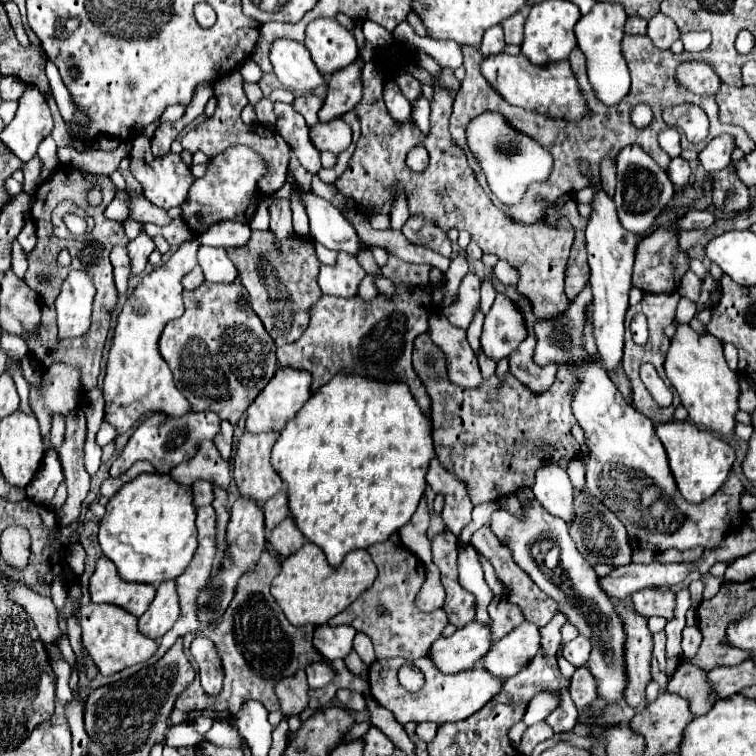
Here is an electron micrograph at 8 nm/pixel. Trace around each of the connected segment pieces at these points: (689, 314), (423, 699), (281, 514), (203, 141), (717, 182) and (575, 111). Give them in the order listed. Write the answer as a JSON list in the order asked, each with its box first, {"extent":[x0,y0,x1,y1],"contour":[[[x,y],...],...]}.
[{"extent":[675,297,697,323],"contour":[[[681,297],[679,305],[677,305],[677,313],[675,313],[675,321],[677,321],[677,323],[689,323],[689,321],[693,319],[695,311],[697,311],[695,303],[693,303],[693,301],[689,301],[689,299],[685,299],[685,297]]]},{"extent":[369,655,503,725],"contour":[[[429,655],[415,659],[413,663],[425,675],[425,685],[417,693],[407,691],[397,681],[397,671],[401,665],[405,665],[405,659],[397,657],[397,659],[377,661],[377,671],[375,671],[375,663],[369,667],[371,695],[379,701],[379,705],[389,709],[401,725],[405,725],[407,721],[415,721],[415,723],[433,721],[437,725],[441,725],[445,721],[461,721],[465,717],[471,717],[473,713],[477,713],[477,709],[481,709],[485,703],[489,703],[491,697],[497,695],[503,687],[503,677],[495,677],[493,673],[489,673],[483,667],[473,667],[473,669],[459,671],[459,673],[443,673],[437,665],[433,665]]]},{"extent":[263,489,289,531],"contour":[[[281,489],[273,499],[269,499],[263,505],[263,513],[265,513],[265,527],[267,527],[267,531],[271,531],[273,527],[277,527],[289,515],[287,491]]]},{"extent":[181,71,289,193],"contour":[[[231,71],[225,77],[221,77],[221,81],[213,87],[213,93],[215,93],[215,99],[217,99],[215,113],[181,137],[183,149],[187,149],[191,153],[203,151],[209,159],[213,159],[213,157],[217,157],[219,153],[223,153],[225,149],[229,149],[233,145],[253,147],[255,153],[265,161],[265,165],[269,165],[269,173],[265,173],[261,177],[261,181],[259,181],[259,191],[261,193],[273,193],[273,189],[279,189],[283,185],[283,181],[285,181],[287,161],[289,161],[289,145],[283,141],[283,137],[275,129],[273,129],[273,135],[271,135],[269,127],[245,125],[241,121],[241,109],[249,101],[247,101],[247,95],[243,91],[243,77],[241,77],[239,71]]]},{"extent":[711,167,749,215],"contour":[[[727,167],[721,173],[711,173],[711,183],[713,183],[713,205],[717,211],[733,215],[749,205],[749,191],[735,177],[733,167]]]},{"extent":[481,53,589,123],"contour":[[[499,53],[483,59],[481,73],[503,95],[507,103],[523,107],[527,111],[543,113],[545,117],[563,119],[571,123],[583,121],[585,115],[589,113],[589,105],[581,93],[581,87],[577,85],[577,77],[571,71],[569,61],[559,61],[559,63],[549,63],[539,67],[529,63],[529,59],[523,53],[519,55]]]}]

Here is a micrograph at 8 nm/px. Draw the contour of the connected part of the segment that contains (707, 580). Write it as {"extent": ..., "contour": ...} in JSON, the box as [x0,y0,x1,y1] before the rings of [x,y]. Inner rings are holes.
{"extent":[702,573,723,600],"contour":[[[706,573],[702,577],[702,581],[705,584],[703,591],[703,600],[711,599],[714,597],[720,589],[721,584],[723,584],[723,579],[713,577],[709,573]]]}

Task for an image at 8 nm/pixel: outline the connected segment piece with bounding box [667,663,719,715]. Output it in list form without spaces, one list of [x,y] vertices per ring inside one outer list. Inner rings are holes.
[[[681,663],[677,667],[667,685],[667,691],[685,697],[695,715],[707,713],[719,699],[713,691],[713,685],[707,681],[707,671],[693,663]]]

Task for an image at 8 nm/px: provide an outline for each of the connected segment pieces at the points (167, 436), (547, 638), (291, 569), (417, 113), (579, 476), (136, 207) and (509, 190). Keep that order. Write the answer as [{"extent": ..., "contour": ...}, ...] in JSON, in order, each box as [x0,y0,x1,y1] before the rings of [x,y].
[{"extent":[109,411,221,477],"contour":[[[193,411],[193,413],[185,413],[183,417],[169,417],[165,413],[153,413],[147,419],[143,419],[143,423],[135,429],[135,433],[127,441],[123,453],[113,461],[109,475],[111,477],[123,475],[139,459],[149,461],[155,467],[155,471],[159,471],[159,473],[169,473],[179,463],[189,461],[189,457],[193,457],[193,453],[197,453],[197,447],[201,445],[201,441],[215,439],[215,435],[219,433],[219,423],[221,423],[221,419],[211,411],[201,411],[201,413]]]},{"extent":[541,613,565,657],"contour":[[[555,613],[555,617],[545,627],[541,627],[541,645],[543,645],[543,651],[547,653],[547,657],[553,657],[561,645],[559,629],[563,623],[565,623],[565,615]]]},{"extent":[271,541,377,625],"contour":[[[307,541],[297,553],[283,559],[281,573],[273,579],[271,595],[283,609],[289,623],[323,625],[333,615],[349,607],[357,597],[361,597],[373,585],[375,577],[377,577],[377,567],[365,549],[349,553],[339,567],[331,567],[325,559],[323,549]]]},{"extent":[412,95,430,135],"contour":[[[423,95],[413,102],[412,120],[425,135],[428,135],[430,130],[430,112],[430,103]]]},{"extent":[567,461,585,495],"contour":[[[577,461],[575,463],[569,463],[567,473],[571,477],[571,483],[573,483],[575,493],[579,495],[585,489],[585,465],[583,463],[577,463]]]},{"extent":[129,195,171,227],"contour":[[[131,195],[131,203],[129,203],[131,215],[139,221],[139,223],[155,223],[159,227],[165,227],[167,223],[171,223],[171,217],[165,209],[159,209],[157,205],[153,205],[149,199],[145,199],[143,195],[133,197]]]},{"extent":[465,111,553,207],"contour":[[[485,111],[477,117],[473,117],[467,125],[465,137],[467,137],[467,147],[473,153],[481,171],[485,173],[491,191],[507,207],[519,205],[523,201],[529,185],[547,181],[553,171],[551,153],[547,149],[543,149],[533,137],[527,137],[521,131],[517,131],[513,125],[509,125],[509,121],[505,119],[503,113]]]}]

